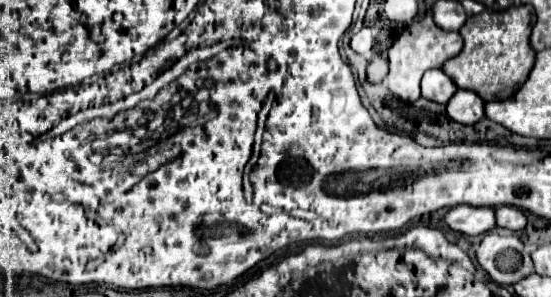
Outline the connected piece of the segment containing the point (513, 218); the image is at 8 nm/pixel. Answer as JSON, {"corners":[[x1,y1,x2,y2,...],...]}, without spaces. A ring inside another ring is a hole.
{"corners":[[505,205,505,207,495,209,495,225,511,229,511,231,521,231,527,225,527,219,525,219,523,211]]}

